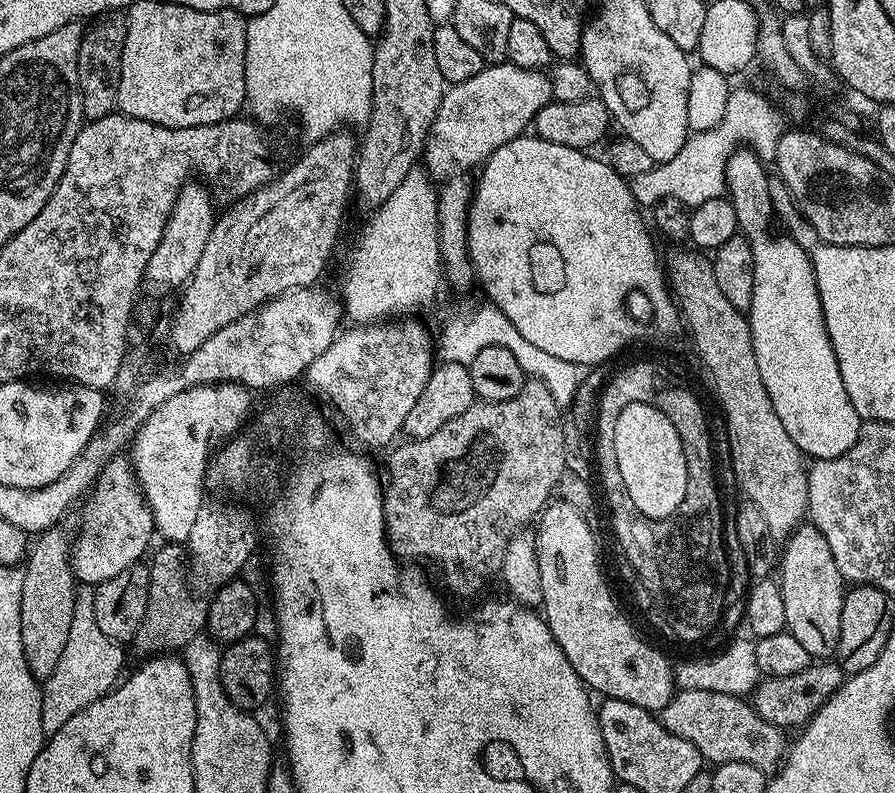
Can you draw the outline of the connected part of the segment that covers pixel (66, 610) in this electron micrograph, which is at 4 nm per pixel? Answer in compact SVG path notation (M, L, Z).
M63 523L53 525L35 537L23 565L22 578L22 650L26 654L26 666L30 666L30 674L41 682L54 674L54 666L62 659L62 649L66 646L66 638L70 634L70 621L74 619L74 602L78 581L72 573L72 541L73 533L64 529Z

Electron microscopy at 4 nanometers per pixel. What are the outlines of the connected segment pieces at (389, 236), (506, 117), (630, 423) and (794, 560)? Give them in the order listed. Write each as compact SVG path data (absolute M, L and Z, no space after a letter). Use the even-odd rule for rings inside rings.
M412 170L405 177L403 182L398 186L396 190L388 198L384 200L384 203L379 208L375 209L371 213L372 216L368 220L368 225L360 232L360 241L356 244L356 256L352 256L348 260L348 273L344 276L344 298L342 297L342 312L345 317L348 316L353 325L363 326L366 324L375 324L383 321L385 318L400 318L405 314L416 314L419 308L428 308L436 300L436 295L440 292L440 280L442 284L442 265L440 262L440 235L438 234L438 220L436 218L436 198L438 195L437 189L433 186L433 183L429 180L429 177L425 175L423 171Z
M507 62L489 64L474 74L474 78L451 85L445 91L424 142L422 164L425 164L427 175L433 181L443 182L459 177L467 168L483 165L498 146L510 144L514 138L525 135L538 110L552 101L547 71L519 68Z
M655 403L631 404L622 410L614 426L612 441L614 454L618 454L618 474L622 474L626 494L630 496L633 506L651 520L667 520L675 516L686 498L686 454L682 438L678 438L678 430L674 430L674 422L666 418Z
M805 522L783 541L782 555L778 560L778 583L782 590L782 602L786 602L786 631L810 653L813 658L832 658L838 650L838 638L842 630L842 602L846 591L844 575L830 554L830 544L811 522Z

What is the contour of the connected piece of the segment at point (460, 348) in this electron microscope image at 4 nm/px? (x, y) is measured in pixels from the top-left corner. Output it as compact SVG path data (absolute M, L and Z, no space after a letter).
M488 302L485 305L485 308L464 308L461 312L454 313L445 322L444 329L440 332L440 340L438 336L439 359L444 362L469 365L472 363L474 354L478 354L478 350L486 350L490 346L502 346L510 350L514 358L518 358L518 366L525 374L533 380L543 382L561 410L567 409L580 385L581 369L576 369L579 367L571 360L554 358L554 354L546 354L546 350L532 345L527 338L522 338L522 334L518 334L510 318L500 315L495 304Z

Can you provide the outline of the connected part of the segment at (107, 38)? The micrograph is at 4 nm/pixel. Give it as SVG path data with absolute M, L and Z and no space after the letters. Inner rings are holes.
M105 14L95 17L85 27L84 37L78 46L78 86L85 121L113 115L116 108L116 91L122 62L122 46L126 40L125 17L120 14Z

